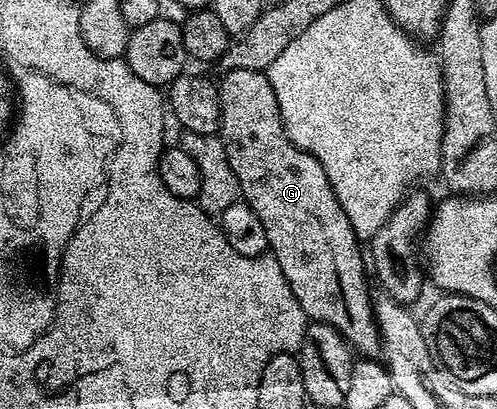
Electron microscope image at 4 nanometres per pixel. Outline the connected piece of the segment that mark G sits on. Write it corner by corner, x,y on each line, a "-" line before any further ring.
232,70
221,78
223,80
217,81
222,111
220,135
228,154
228,166
232,166
238,179
241,199
256,214
256,218
264,222
269,251
274,260
280,262
280,270
284,270
284,278
288,278
292,294
296,294
307,318
313,323
327,324
340,330
340,334
359,357
381,357
382,335
378,333
378,325
374,323
374,300
370,296
369,286
366,285
368,264
367,261
366,264
362,261
364,248
324,174
324,166
320,166
320,162
312,158
312,154
300,150
288,138
286,127
280,118
280,106
276,102
276,94
266,72

